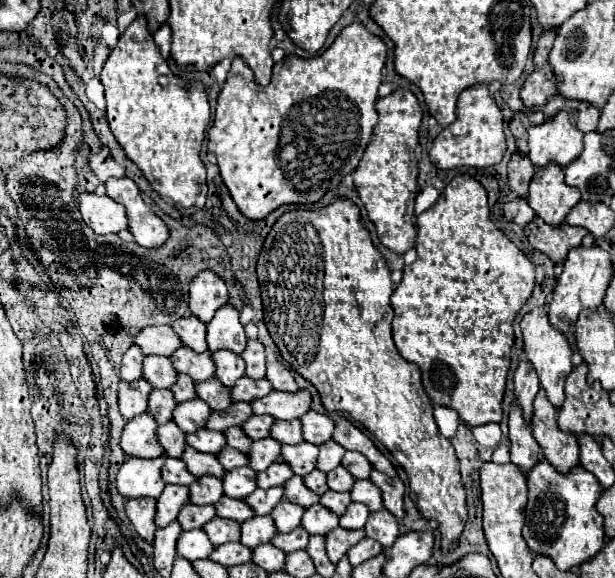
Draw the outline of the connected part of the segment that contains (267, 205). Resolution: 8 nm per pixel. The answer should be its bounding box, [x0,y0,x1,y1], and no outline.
[208,22,388,220]

